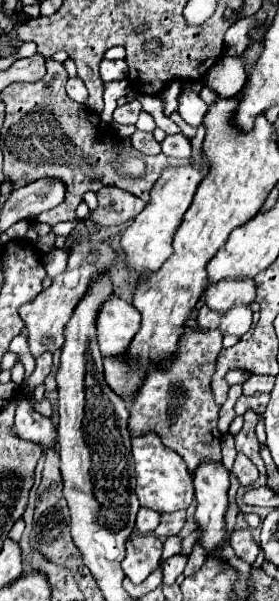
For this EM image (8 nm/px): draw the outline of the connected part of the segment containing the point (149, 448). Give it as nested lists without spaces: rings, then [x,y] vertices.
[[[148,433],[146,437],[132,439],[132,455],[136,463],[136,493],[142,507],[148,507],[158,513],[172,513],[178,509],[188,509],[194,499],[192,477],[186,469],[186,463],[178,457],[178,453],[170,453],[170,449],[162,449],[162,441]]]

